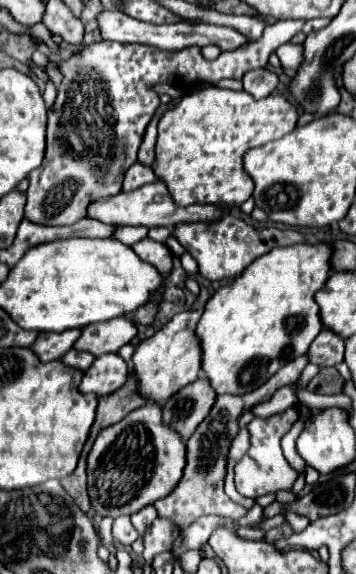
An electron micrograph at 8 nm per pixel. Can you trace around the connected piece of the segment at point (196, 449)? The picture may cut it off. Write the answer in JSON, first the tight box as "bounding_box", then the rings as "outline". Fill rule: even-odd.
{"bounding_box":[154,355,308,531],"outline":[[[302,355],[302,357],[294,359],[294,361],[290,361],[288,365],[284,365],[260,389],[256,389],[252,393],[246,393],[246,395],[240,395],[240,397],[236,397],[236,395],[222,395],[220,399],[216,399],[212,411],[208,413],[208,417],[198,425],[196,433],[186,441],[186,449],[188,449],[186,459],[188,461],[186,461],[182,479],[178,481],[176,489],[168,497],[164,497],[164,499],[154,503],[154,507],[158,511],[158,517],[172,521],[182,531],[182,529],[192,525],[202,515],[224,515],[224,517],[238,519],[240,515],[246,513],[246,509],[242,505],[234,503],[224,493],[224,477],[226,477],[226,463],[228,463],[230,441],[238,433],[238,421],[240,421],[242,413],[248,407],[254,407],[260,401],[268,401],[276,393],[276,389],[298,381],[298,377],[300,377],[302,369],[306,367],[306,363],[308,363],[308,359],[306,359],[306,355]],[[218,429],[222,429],[222,431],[218,431]]]}

